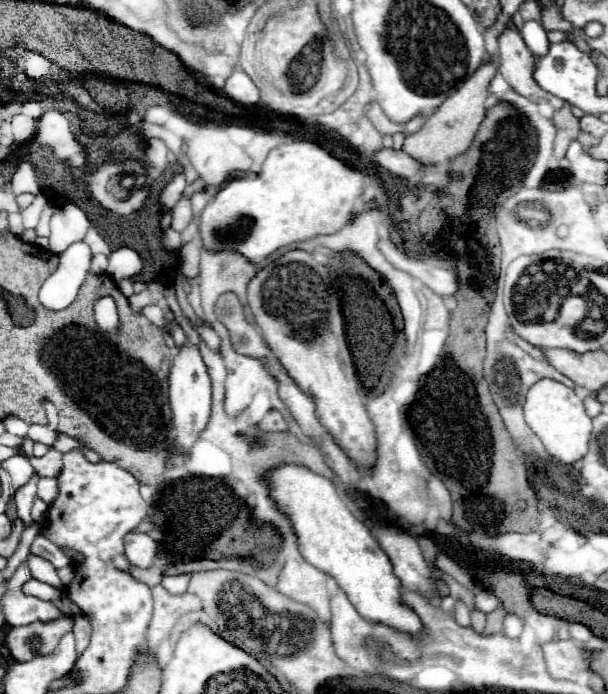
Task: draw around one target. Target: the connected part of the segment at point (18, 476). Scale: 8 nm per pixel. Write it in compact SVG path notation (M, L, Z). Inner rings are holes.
M12 456L6 462L2 462L2 466L10 472L14 488L24 486L30 480L30 476L34 474L34 468L30 466L30 462L24 456Z

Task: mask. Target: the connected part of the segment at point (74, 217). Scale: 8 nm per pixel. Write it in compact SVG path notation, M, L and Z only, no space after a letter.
M72 202L58 208L50 220L50 252L60 254L70 244L84 240L90 228L88 216Z

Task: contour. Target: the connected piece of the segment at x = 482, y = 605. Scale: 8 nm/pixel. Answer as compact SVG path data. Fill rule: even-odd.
M480 590L476 596L474 596L474 602L476 602L476 608L478 610L482 610L482 612L492 612L496 606L498 606L498 600L496 600L496 596L490 592L490 590Z

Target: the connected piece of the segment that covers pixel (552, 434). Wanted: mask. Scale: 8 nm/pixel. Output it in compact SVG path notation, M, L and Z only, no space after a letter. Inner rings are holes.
M552 378L538 380L526 394L524 416L526 416L526 424L542 440L544 448L554 458L558 458L560 462L572 464L572 462L580 460L588 452L592 420L584 412L582 398L572 388L568 388L566 384L562 384L558 380L552 380Z

